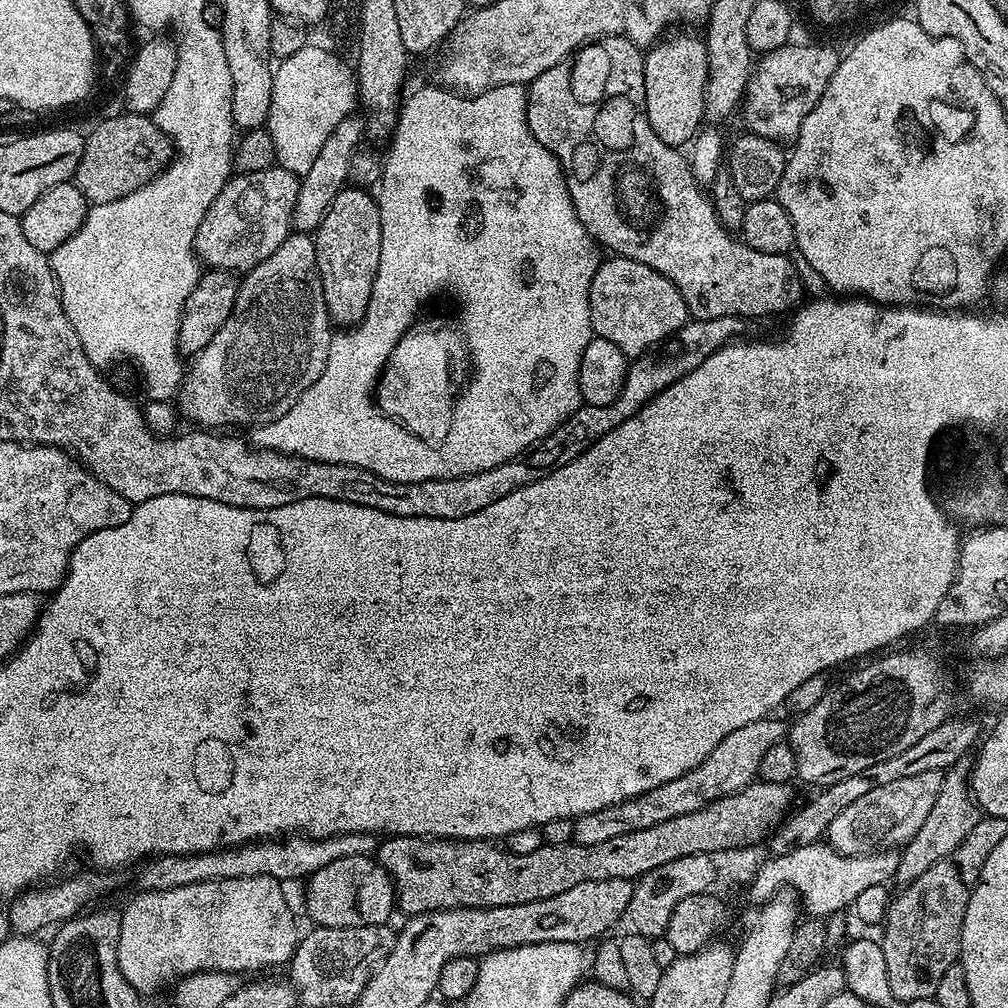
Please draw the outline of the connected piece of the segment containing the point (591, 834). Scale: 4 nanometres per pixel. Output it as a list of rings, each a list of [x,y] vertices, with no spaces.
[[[765,718],[758,722],[749,722],[747,726],[726,734],[726,738],[722,738],[722,742],[718,742],[718,746],[710,750],[708,757],[698,767],[646,794],[635,796],[621,804],[606,806],[606,810],[594,810],[594,814],[575,817],[573,841],[582,846],[598,846],[598,842],[618,838],[618,834],[650,830],[650,826],[658,826],[658,822],[670,822],[670,818],[678,818],[678,814],[702,810],[702,806],[742,790],[757,779],[756,771],[762,764],[766,750],[785,739],[786,724],[776,719]]]

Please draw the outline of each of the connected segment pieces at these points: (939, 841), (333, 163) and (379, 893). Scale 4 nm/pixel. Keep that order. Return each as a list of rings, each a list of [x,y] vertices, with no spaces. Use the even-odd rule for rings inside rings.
[[[965,758],[944,772],[942,790],[938,790],[934,807],[930,809],[930,814],[926,814],[918,834],[914,834],[914,838],[910,838],[900,852],[898,870],[894,877],[897,885],[914,882],[914,878],[918,878],[918,874],[924,874],[930,866],[934,866],[934,862],[949,859],[964,845],[964,839],[970,834],[970,830],[974,830],[974,826],[982,819],[982,813],[976,807],[970,791],[971,770],[972,760]]]
[[[356,114],[350,115],[338,122],[338,126],[334,126],[334,131],[330,138],[326,138],[314,166],[310,166],[310,170],[306,170],[306,174],[299,177],[300,189],[292,211],[292,226],[295,231],[315,233],[326,210],[330,210],[330,202],[334,202],[334,198],[338,198],[338,194],[348,184],[350,154],[354,154],[354,150],[361,147],[363,140],[360,139],[365,139],[366,136],[365,121],[358,117]]]
[[[371,855],[338,858],[330,866],[322,866],[304,884],[304,912],[313,925],[322,928],[349,928],[350,926],[374,926],[389,923],[396,908],[396,886],[387,871]]]

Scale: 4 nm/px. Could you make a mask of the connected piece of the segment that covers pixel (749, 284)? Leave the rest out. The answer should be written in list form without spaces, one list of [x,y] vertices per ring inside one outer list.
[[[623,34],[602,36],[598,40],[585,44],[584,47],[576,49],[571,56],[558,62],[558,66],[550,66],[550,70],[546,70],[537,80],[527,85],[526,91],[528,94],[526,122],[530,126],[530,134],[534,134],[534,138],[538,138],[538,142],[542,142],[542,146],[546,146],[546,150],[550,150],[550,154],[554,154],[554,158],[560,163],[560,168],[564,171],[566,178],[566,186],[570,190],[570,202],[574,202],[574,210],[582,226],[586,226],[586,230],[597,245],[605,249],[608,247],[609,253],[634,258],[634,262],[646,262],[646,266],[670,278],[670,282],[678,286],[691,319],[705,320],[723,316],[749,318],[748,316],[772,316],[775,312],[788,314],[801,303],[800,295],[805,295],[806,289],[800,282],[795,263],[787,255],[762,254],[762,250],[754,250],[749,244],[745,244],[743,239],[737,238],[727,228],[724,228],[716,213],[716,207],[712,205],[709,193],[694,178],[689,157],[679,147],[662,142],[662,138],[654,134],[648,121],[648,115],[644,113],[644,57],[641,49],[632,45],[627,36]]]

